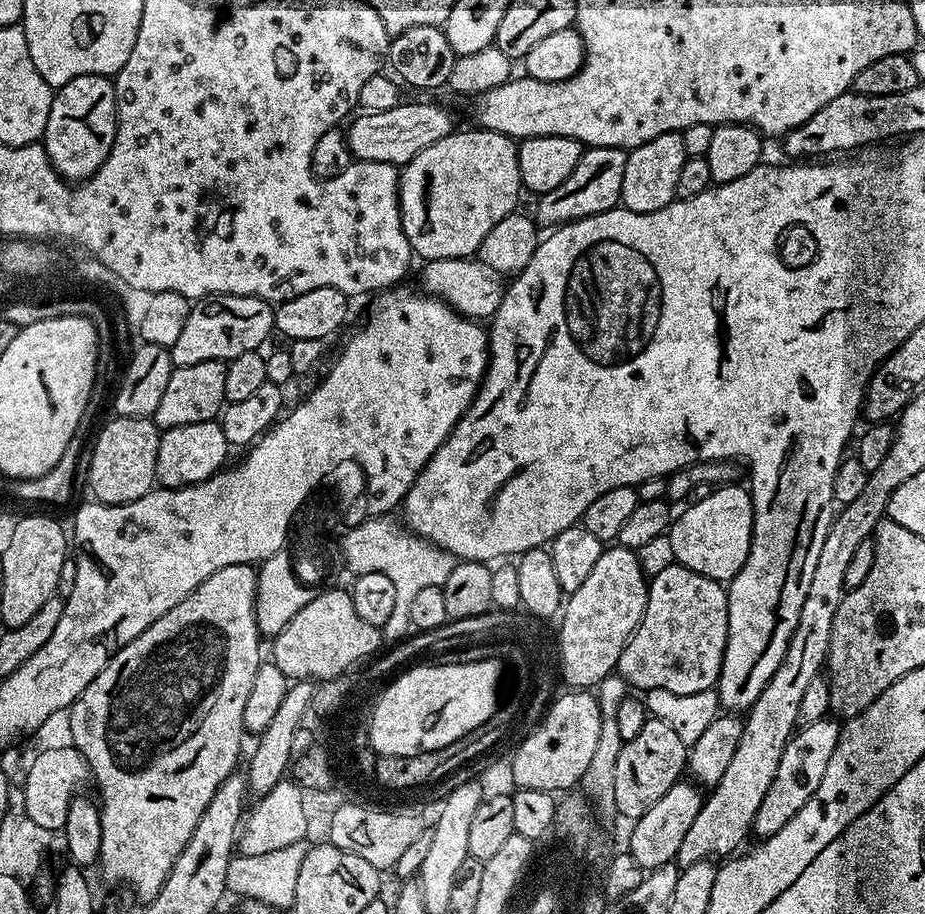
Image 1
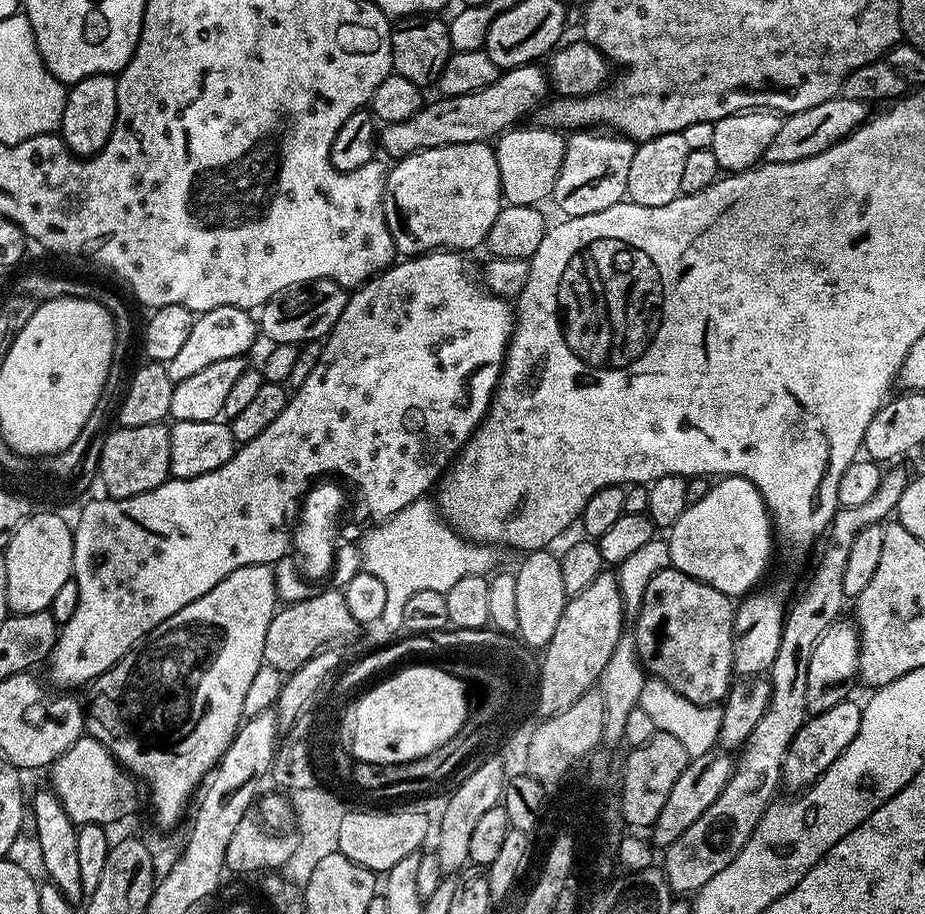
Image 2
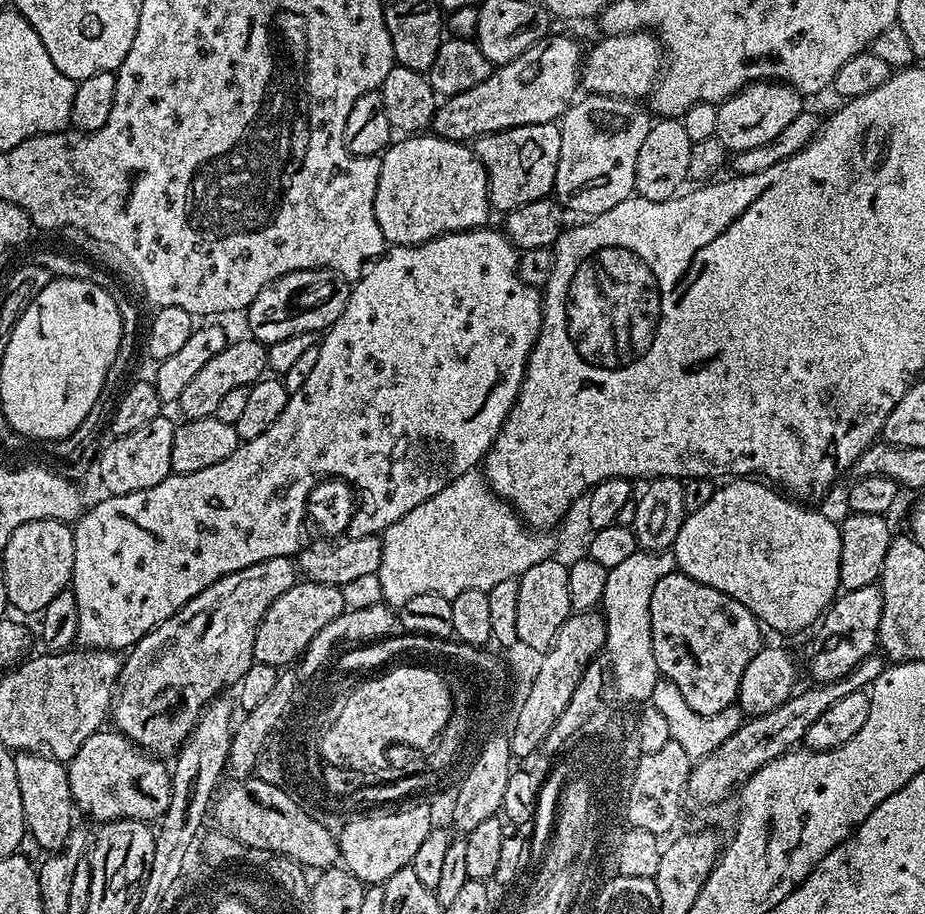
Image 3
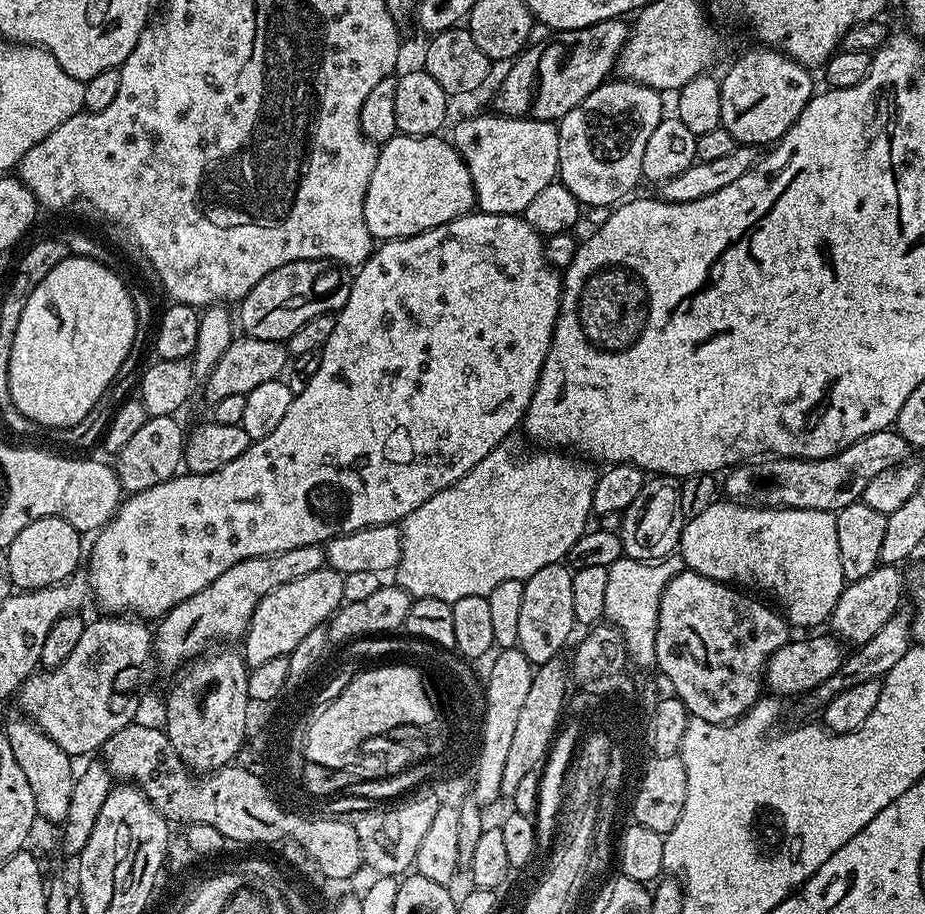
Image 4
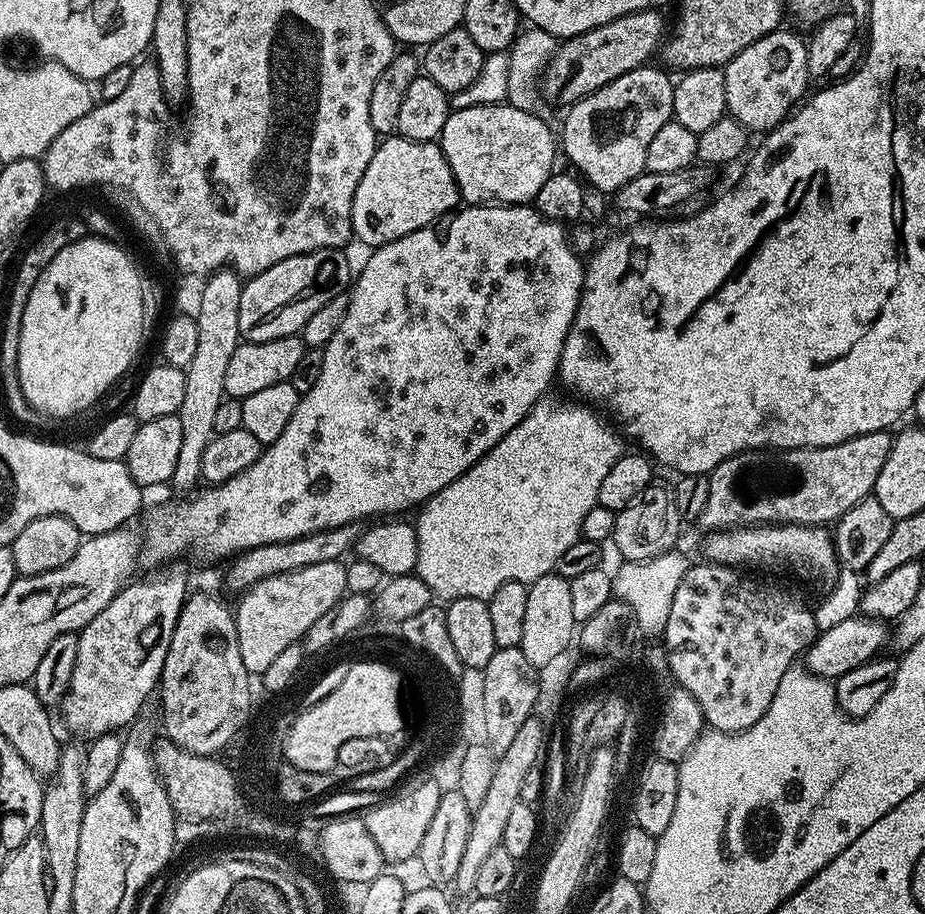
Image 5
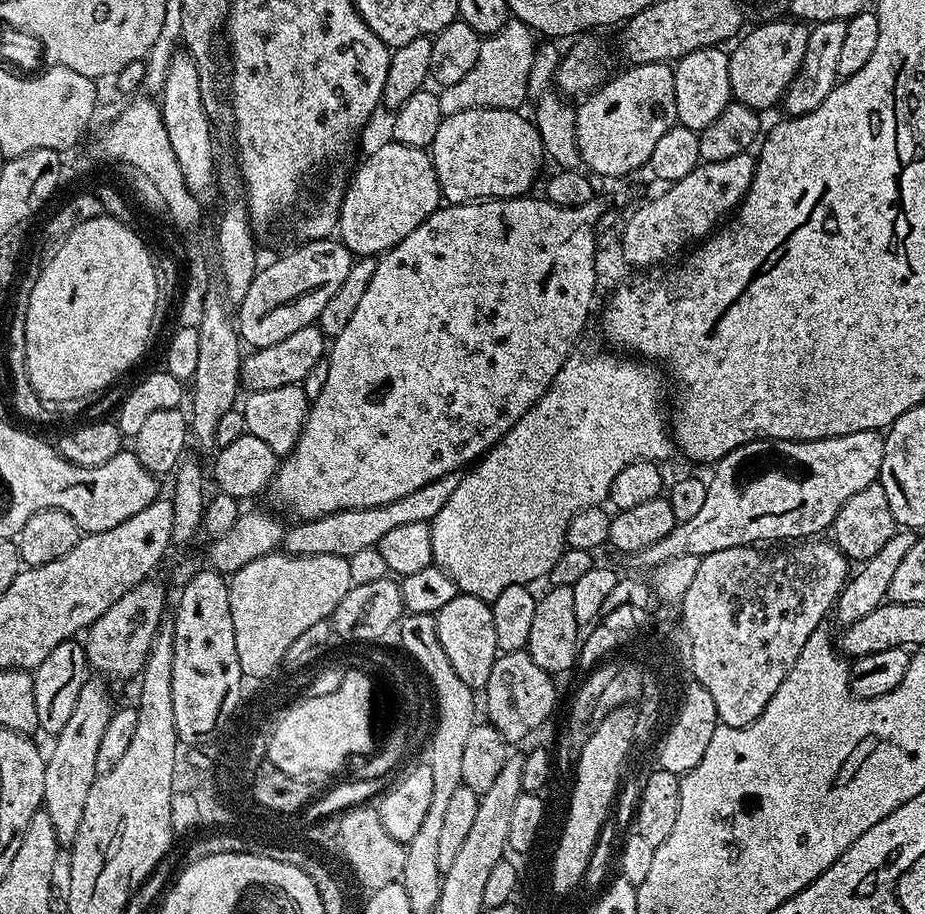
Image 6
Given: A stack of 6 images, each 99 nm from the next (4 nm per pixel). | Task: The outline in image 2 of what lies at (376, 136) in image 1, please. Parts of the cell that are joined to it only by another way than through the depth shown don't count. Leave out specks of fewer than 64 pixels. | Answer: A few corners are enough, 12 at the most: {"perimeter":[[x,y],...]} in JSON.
{"perimeter":[[536,62],[482,90],[436,98],[384,124],[399,158],[443,144],[488,142],[549,96]]}

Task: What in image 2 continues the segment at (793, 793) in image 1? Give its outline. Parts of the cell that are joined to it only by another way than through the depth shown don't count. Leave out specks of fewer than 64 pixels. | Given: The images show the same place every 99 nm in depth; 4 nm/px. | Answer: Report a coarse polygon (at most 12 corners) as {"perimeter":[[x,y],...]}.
{"perimeter":[[854,700],[809,715],[780,767],[785,789],[813,784],[854,742]]}

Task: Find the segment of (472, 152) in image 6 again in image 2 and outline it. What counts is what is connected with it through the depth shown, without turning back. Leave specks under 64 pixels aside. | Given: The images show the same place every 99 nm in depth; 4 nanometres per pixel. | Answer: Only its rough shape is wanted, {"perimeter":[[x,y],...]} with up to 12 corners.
{"perimeter":[[513,126],[494,144],[508,204],[543,205],[564,161],[555,128]]}

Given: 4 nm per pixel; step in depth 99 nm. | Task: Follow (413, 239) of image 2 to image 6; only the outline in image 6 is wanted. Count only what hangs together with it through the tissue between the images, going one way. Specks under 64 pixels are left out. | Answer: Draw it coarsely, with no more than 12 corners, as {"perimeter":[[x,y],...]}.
{"perimeter":[[387,143],[340,202],[338,239],[376,258],[442,204],[431,155]]}

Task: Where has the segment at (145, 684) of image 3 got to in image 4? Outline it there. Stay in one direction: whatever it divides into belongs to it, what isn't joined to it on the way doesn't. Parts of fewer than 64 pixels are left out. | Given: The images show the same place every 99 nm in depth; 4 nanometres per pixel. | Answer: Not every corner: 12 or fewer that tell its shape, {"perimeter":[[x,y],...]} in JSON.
{"perimeter":[[320,544],[230,566],[155,625],[175,673],[239,641],[270,590],[325,567]]}

